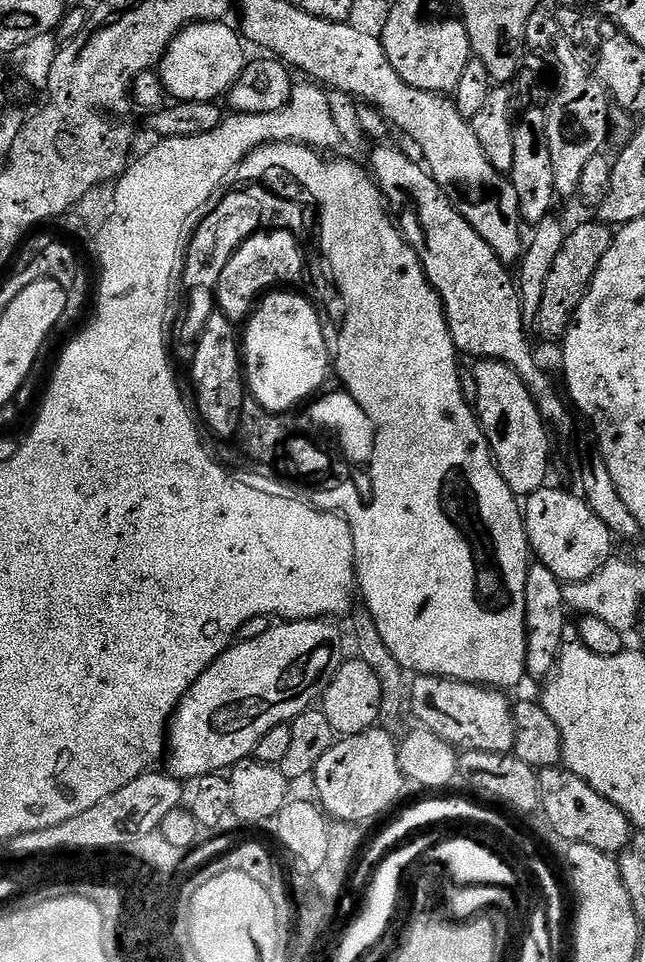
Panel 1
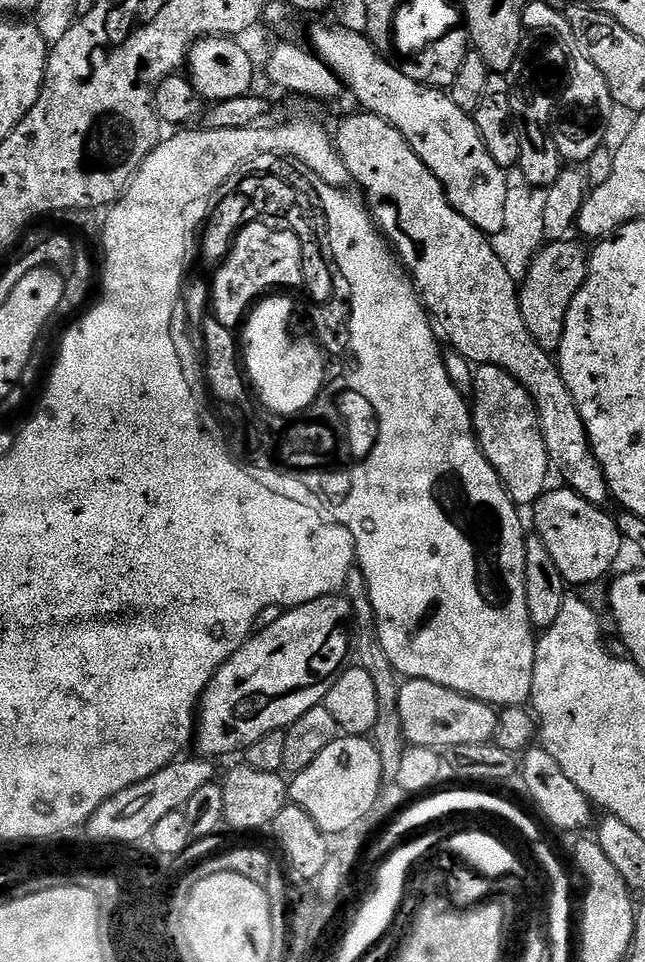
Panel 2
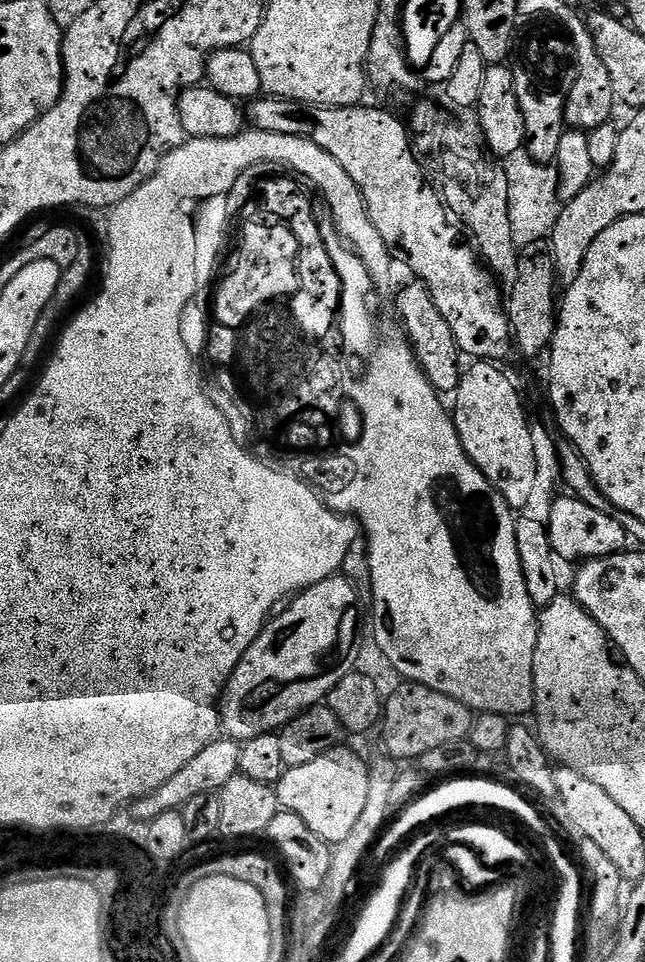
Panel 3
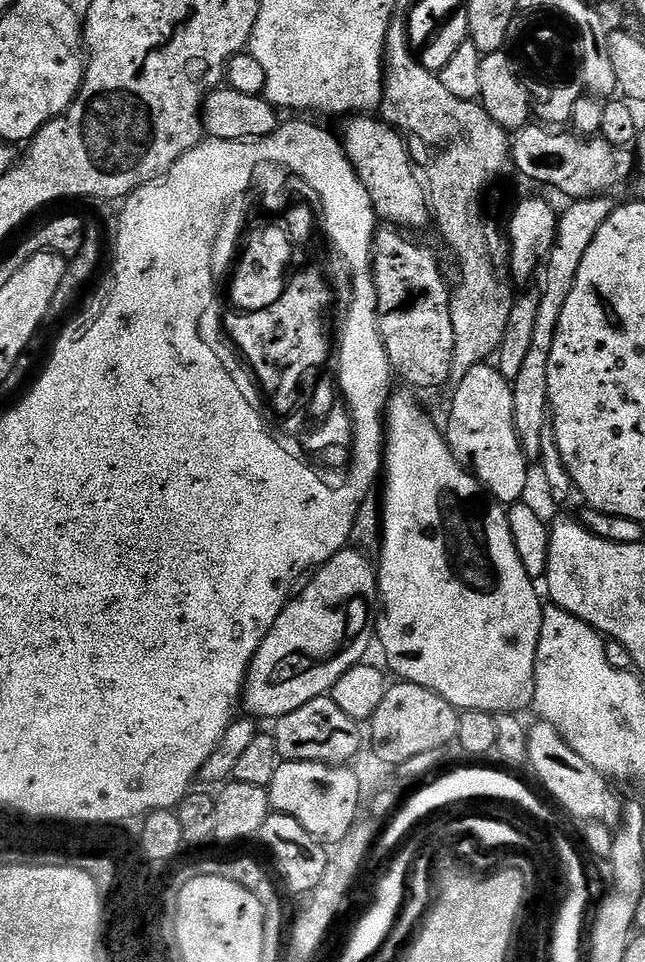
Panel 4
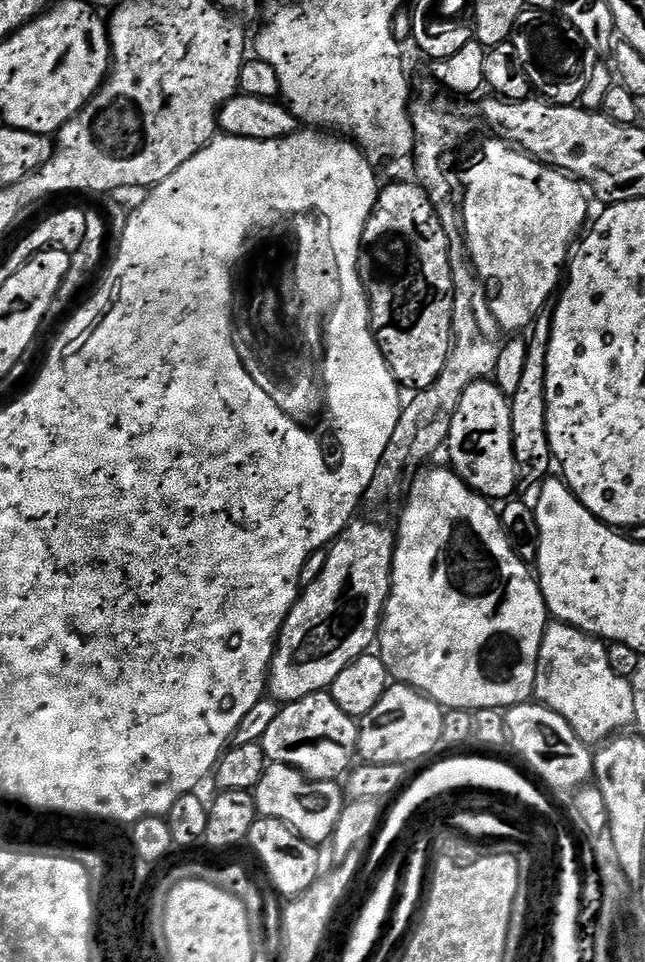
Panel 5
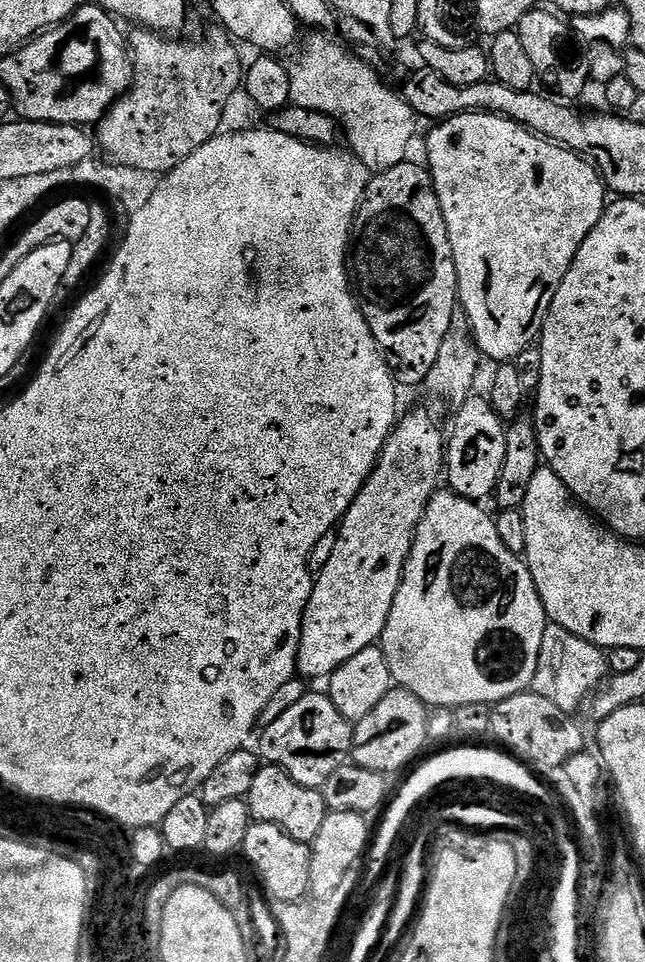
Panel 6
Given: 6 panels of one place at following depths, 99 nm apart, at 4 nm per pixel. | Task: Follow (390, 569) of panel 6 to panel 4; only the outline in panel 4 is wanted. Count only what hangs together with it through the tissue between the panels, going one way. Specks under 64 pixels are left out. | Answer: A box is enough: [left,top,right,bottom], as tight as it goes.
[242,546,378,722]

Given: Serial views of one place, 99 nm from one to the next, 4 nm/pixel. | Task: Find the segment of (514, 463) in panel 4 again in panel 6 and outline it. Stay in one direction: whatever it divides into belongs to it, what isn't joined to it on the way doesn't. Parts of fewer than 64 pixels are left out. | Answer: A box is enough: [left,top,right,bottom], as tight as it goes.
[446,398,506,502]

